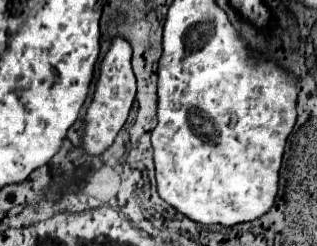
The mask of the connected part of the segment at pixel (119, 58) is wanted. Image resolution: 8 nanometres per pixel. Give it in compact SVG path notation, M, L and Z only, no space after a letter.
M114 37L106 57L100 63L100 75L96 81L94 97L84 115L84 129L82 129L82 149L90 157L102 155L114 143L118 131L122 129L122 125L128 119L128 111L130 111L134 95L136 95L136 79L134 79L134 73L130 67L130 57L132 57L130 43L122 37Z

